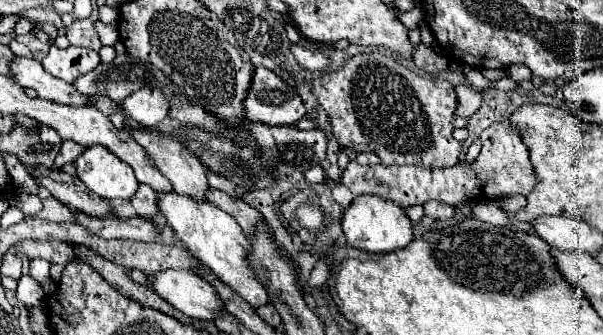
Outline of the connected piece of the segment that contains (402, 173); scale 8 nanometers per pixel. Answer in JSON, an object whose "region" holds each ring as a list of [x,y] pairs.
{"region":[[[496,122],[480,134],[482,152],[474,164],[460,162],[452,168],[420,168],[420,166],[360,166],[358,162],[350,162],[342,174],[342,184],[354,194],[376,194],[388,200],[394,200],[402,208],[424,204],[426,200],[438,200],[450,206],[466,198],[476,200],[492,200],[496,196],[510,196],[510,194],[528,194],[534,184],[532,164],[528,162],[528,150],[522,138],[518,136],[516,128],[506,122]]]}

